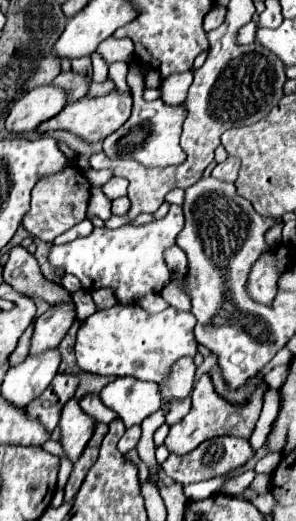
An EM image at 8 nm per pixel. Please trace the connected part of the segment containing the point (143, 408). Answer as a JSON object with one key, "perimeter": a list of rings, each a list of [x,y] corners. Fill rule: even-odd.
{"perimeter":[[[118,377],[102,387],[100,399],[130,427],[160,409],[160,385],[154,381],[136,381],[136,377]]]}

